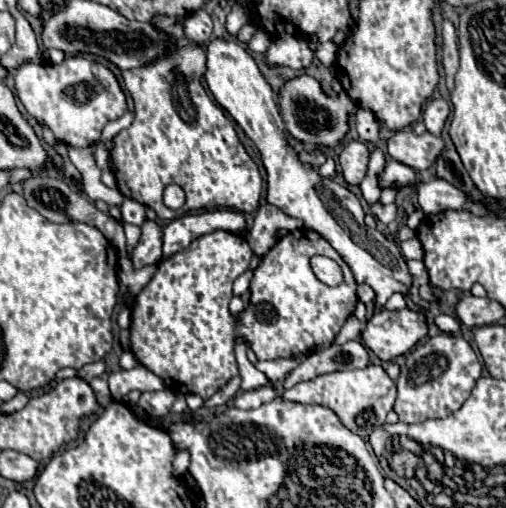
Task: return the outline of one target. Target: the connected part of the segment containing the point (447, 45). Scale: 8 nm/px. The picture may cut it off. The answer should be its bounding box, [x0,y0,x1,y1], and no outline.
[442,19,458,91]

